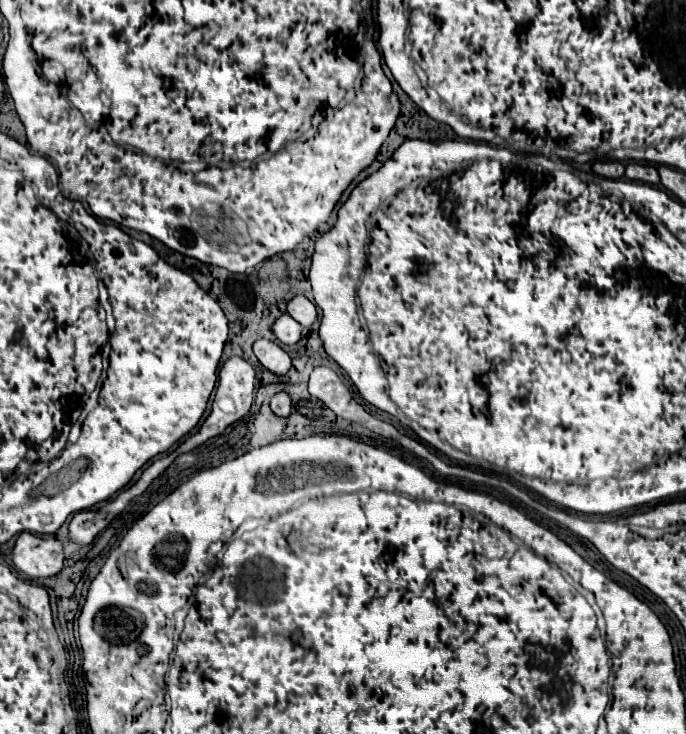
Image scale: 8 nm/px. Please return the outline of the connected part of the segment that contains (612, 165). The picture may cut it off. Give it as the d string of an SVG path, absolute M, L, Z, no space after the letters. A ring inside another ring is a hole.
M594 162L592 170L604 178L624 178L624 164L622 162Z

